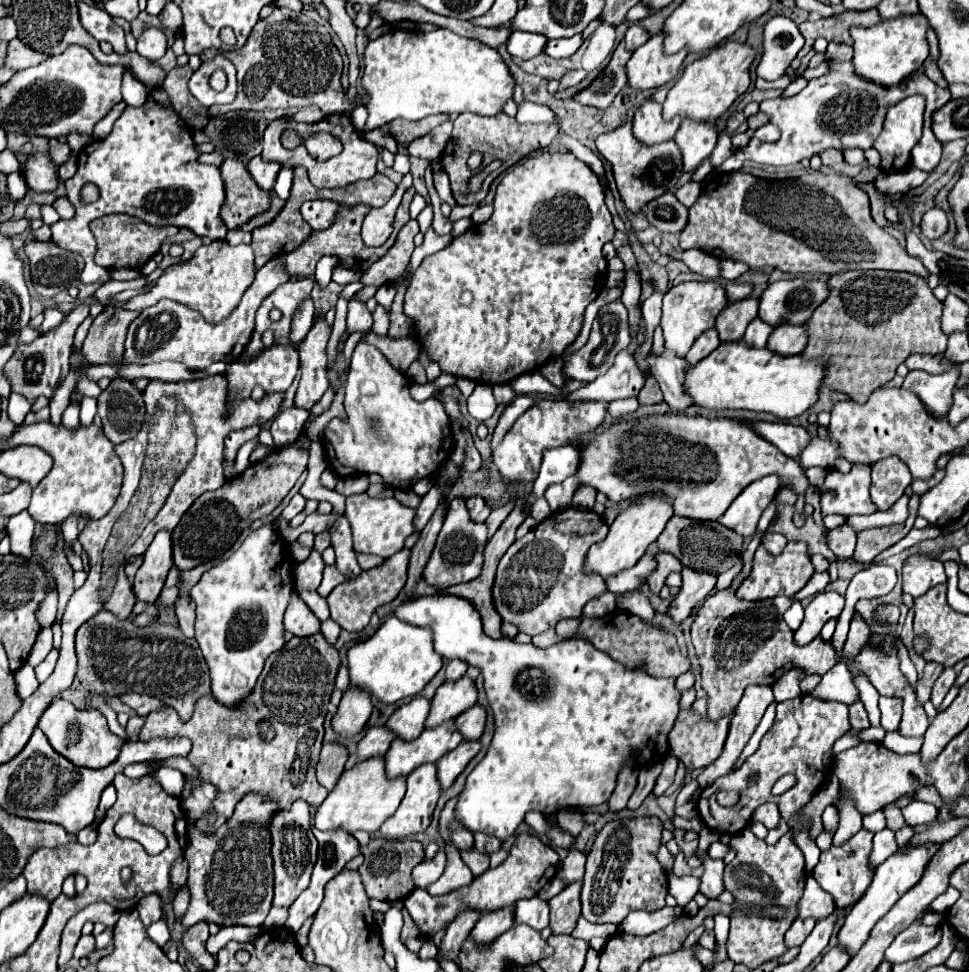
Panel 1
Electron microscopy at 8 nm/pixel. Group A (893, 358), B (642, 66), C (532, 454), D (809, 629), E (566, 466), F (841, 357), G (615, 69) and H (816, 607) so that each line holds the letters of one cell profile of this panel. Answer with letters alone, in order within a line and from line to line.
A F
B
C
D H
E
G

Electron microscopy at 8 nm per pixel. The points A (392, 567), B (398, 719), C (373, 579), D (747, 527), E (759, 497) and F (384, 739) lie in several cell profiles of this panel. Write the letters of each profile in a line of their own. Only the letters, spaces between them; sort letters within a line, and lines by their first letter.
A C
B
D E
F

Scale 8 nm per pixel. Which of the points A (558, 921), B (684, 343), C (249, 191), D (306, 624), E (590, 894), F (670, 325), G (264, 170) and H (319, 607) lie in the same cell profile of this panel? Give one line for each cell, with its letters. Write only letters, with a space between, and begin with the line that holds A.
A
B F
C
D
E
G
H

